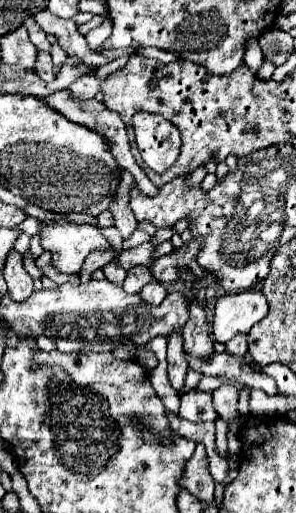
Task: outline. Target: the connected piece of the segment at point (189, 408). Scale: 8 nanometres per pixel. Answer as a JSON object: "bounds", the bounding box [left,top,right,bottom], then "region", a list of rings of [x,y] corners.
{"bounds":[180,389,218,423],"region":[[[192,389],[188,393],[182,393],[180,403],[180,417],[192,423],[204,423],[204,421],[216,421],[218,413],[214,411],[212,393]]]}

